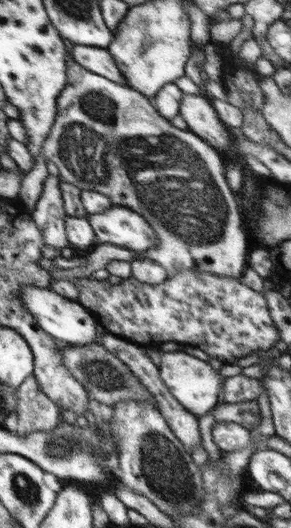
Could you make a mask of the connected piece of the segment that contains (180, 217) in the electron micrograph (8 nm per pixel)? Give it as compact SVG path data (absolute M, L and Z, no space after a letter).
M74 59L67 64L68 84L64 88L63 93L58 99L58 119L47 136L46 142L43 144L43 151L38 156L38 162L21 178L21 189L18 199L23 202L26 211L34 211L38 199L41 197L45 178L49 175L48 169L45 168L45 163L53 162L59 170L62 181L76 185L83 192L96 191L107 196L114 205L118 207L131 208L134 212L139 213L144 217L148 224L151 224L152 230L156 232L157 237L161 240L159 246L150 248L143 252L143 256L147 256L150 260L156 261L156 264L167 269L168 276L175 276L183 270L192 270L197 272L211 272L218 276L234 276L240 278L246 266L246 252L248 252L248 240L246 240L246 229L244 228L243 216L240 211L240 200L232 189L226 183L224 158L218 154L217 150L211 145L208 145L197 133L192 131L184 131L175 128L169 120L166 120L155 108L153 101L126 85L117 84L115 81L110 81L106 77L99 76L99 73L90 72L81 64L78 64Z

